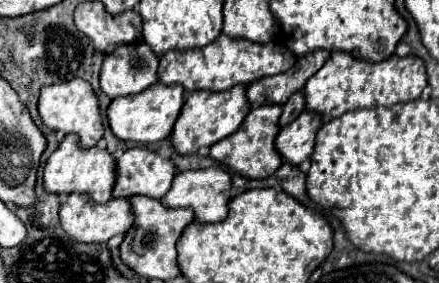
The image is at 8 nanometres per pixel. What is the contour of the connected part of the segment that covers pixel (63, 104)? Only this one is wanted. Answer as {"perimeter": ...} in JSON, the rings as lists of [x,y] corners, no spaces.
{"perimeter":[[[77,78],[77,80],[69,80],[69,82],[61,82],[61,84],[41,88],[37,108],[39,108],[41,120],[47,128],[61,130],[65,134],[69,134],[69,132],[77,134],[79,142],[85,148],[93,148],[103,136],[103,124],[101,124],[101,116],[99,116],[99,102],[93,94],[93,88],[87,84],[87,80]]]}

